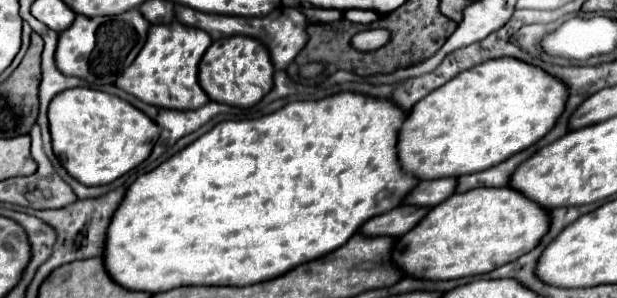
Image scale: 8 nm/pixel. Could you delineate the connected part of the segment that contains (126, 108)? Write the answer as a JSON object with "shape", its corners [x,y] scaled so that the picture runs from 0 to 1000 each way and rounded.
{"shape":[[[115,295],[79,349],[79,436],[86,510],[105,570],[138,624],[180,617],[241,530],[258,423],[209,342],[147,295]]]}

